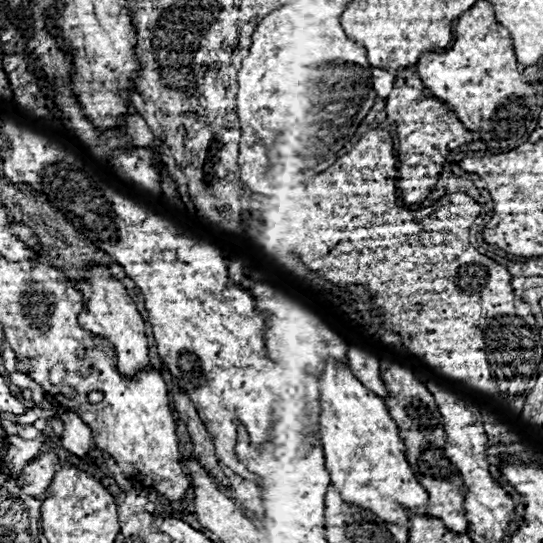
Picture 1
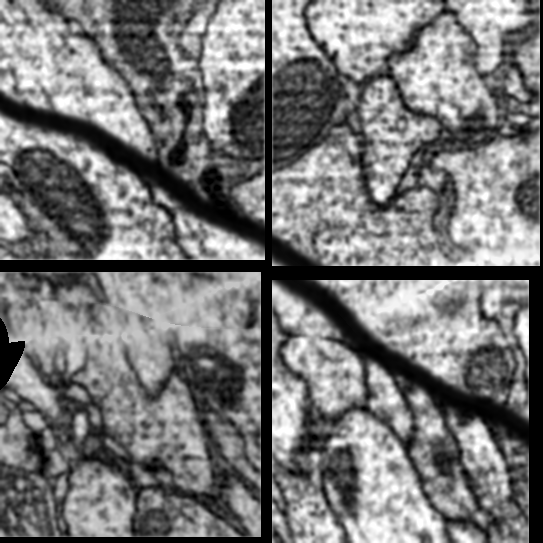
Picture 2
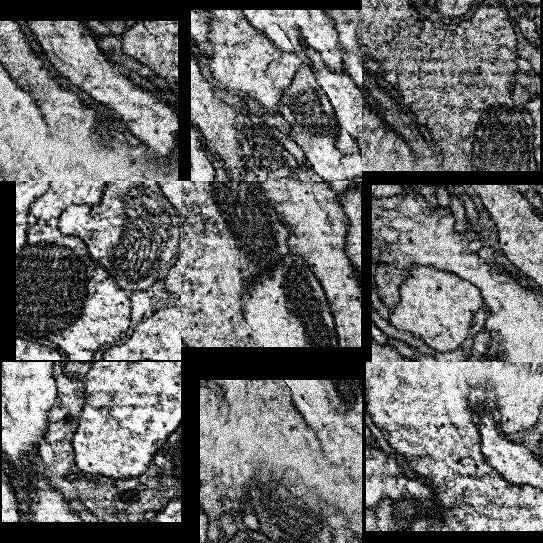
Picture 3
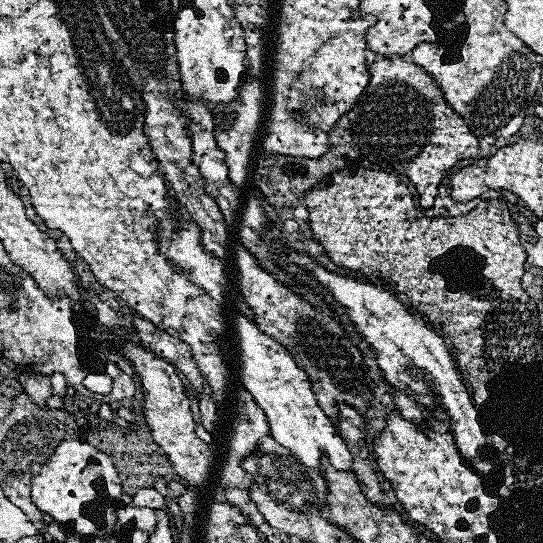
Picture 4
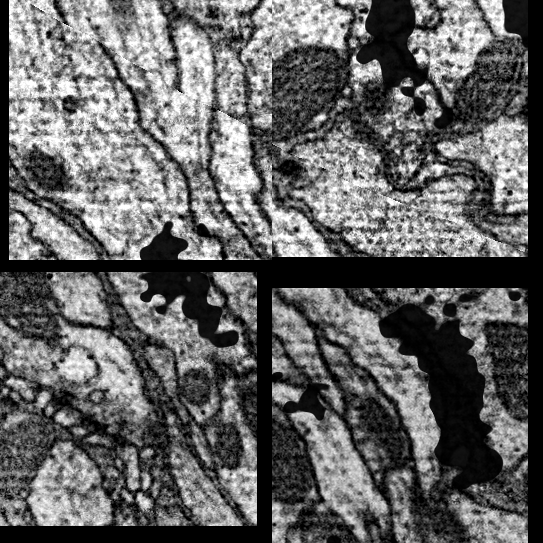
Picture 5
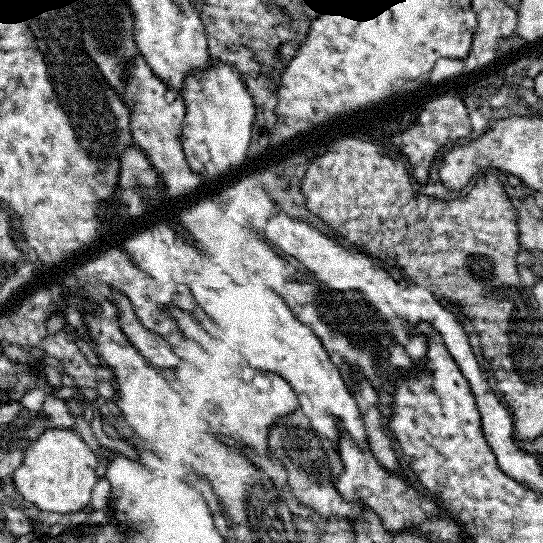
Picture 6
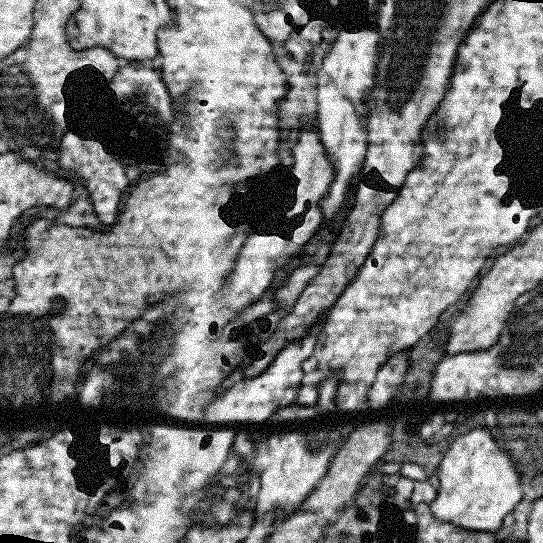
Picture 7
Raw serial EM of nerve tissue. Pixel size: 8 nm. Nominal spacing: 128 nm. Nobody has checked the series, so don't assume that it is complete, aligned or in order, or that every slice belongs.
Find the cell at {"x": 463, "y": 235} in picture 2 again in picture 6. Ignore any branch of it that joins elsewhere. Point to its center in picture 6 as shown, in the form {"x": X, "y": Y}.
{"x": 542, "y": 152}

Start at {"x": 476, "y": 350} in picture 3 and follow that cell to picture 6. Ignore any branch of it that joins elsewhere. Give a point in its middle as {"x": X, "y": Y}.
{"x": 101, "y": 497}

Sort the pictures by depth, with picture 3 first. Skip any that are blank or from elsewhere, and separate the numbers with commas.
3, 6, 4, 7, 5, 1, 2

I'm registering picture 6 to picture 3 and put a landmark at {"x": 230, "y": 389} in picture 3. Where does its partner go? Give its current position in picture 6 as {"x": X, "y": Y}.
{"x": 27, "y": 213}

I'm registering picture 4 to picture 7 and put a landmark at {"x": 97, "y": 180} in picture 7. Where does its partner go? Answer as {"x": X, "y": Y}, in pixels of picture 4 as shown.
{"x": 433, "y": 165}

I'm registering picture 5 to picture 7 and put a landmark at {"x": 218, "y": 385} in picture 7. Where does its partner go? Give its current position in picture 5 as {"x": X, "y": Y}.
{"x": 324, "y": 378}

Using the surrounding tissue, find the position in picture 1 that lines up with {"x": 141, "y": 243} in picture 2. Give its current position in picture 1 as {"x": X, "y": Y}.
{"x": 177, "y": 261}

